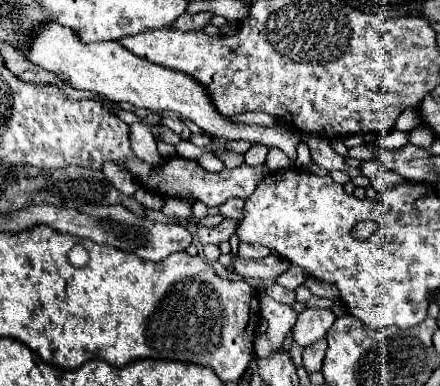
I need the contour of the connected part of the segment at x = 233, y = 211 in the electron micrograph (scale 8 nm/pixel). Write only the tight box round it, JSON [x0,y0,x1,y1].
[219,198,243,220]

